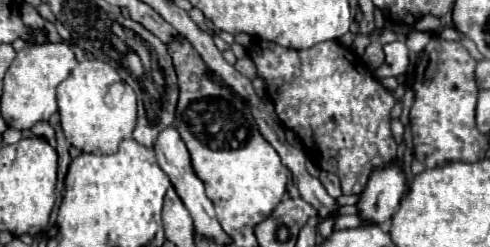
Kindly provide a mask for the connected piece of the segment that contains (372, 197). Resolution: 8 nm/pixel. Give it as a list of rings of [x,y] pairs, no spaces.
[[[386,166],[376,170],[360,194],[358,210],[364,222],[386,224],[396,212],[400,198],[404,194],[406,174],[398,166]]]

